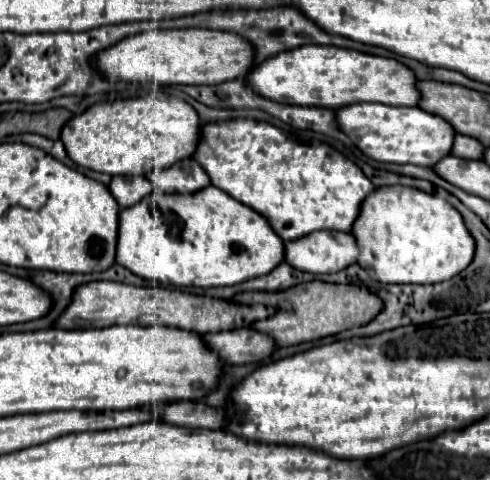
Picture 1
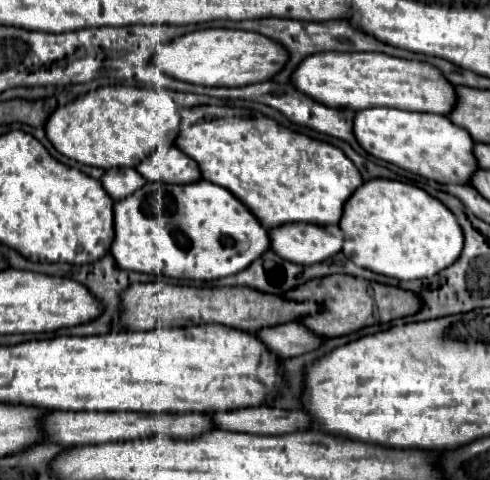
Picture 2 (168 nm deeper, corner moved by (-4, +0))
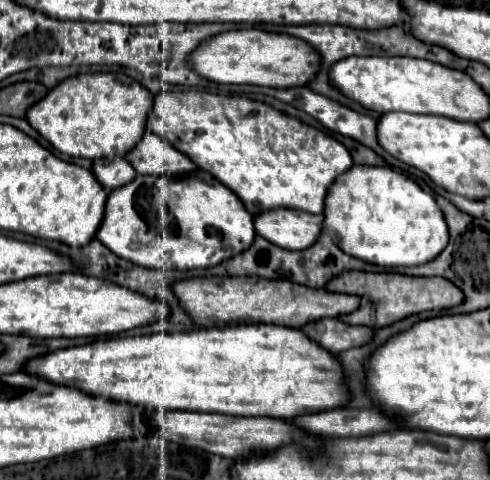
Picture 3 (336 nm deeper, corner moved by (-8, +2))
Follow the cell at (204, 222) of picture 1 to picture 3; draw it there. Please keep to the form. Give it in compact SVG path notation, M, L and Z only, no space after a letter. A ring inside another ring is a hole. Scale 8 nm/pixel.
M192 170L186 176L136 176L132 182L110 192L106 200L104 220L96 232L96 238L108 246L120 258L126 258L144 268L158 270L194 270L216 266L232 254L244 252L254 238L252 214L244 210L244 204L232 190L212 178L206 170Z

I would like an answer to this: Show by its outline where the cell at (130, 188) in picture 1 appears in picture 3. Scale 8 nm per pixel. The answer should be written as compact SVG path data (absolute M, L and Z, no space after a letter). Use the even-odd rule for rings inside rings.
M120 156L112 158L106 164L102 160L94 160L92 172L94 172L96 180L104 186L106 192L114 190L116 186L124 186L124 182L130 182L136 176L132 166L124 158L120 158Z

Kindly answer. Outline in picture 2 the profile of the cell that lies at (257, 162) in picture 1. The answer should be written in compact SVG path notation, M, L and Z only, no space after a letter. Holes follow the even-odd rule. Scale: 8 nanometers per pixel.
M184 108L176 146L198 162L204 180L228 188L268 230L292 222L338 224L346 200L364 184L340 148L298 134L254 110Z

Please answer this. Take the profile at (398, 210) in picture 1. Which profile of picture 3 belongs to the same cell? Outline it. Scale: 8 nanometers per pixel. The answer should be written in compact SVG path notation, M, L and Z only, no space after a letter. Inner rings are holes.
M354 164L340 174L324 198L322 230L346 254L386 268L430 262L448 242L448 226L434 198L414 180L386 166Z

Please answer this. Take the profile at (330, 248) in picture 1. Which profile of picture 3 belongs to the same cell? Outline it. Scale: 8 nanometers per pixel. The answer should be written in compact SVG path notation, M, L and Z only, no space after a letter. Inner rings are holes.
M264 210L262 214L254 216L254 230L262 238L268 238L272 244L286 248L286 250L304 250L316 242L320 228L322 228L323 215L304 214L304 210Z

